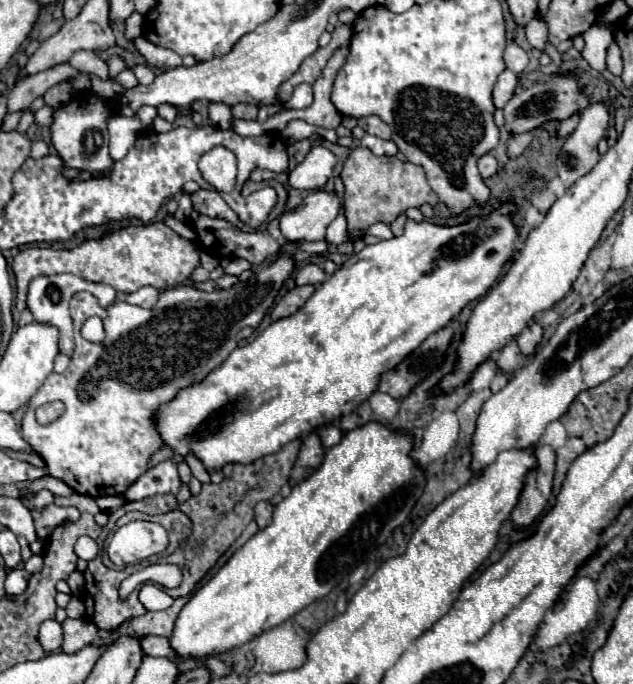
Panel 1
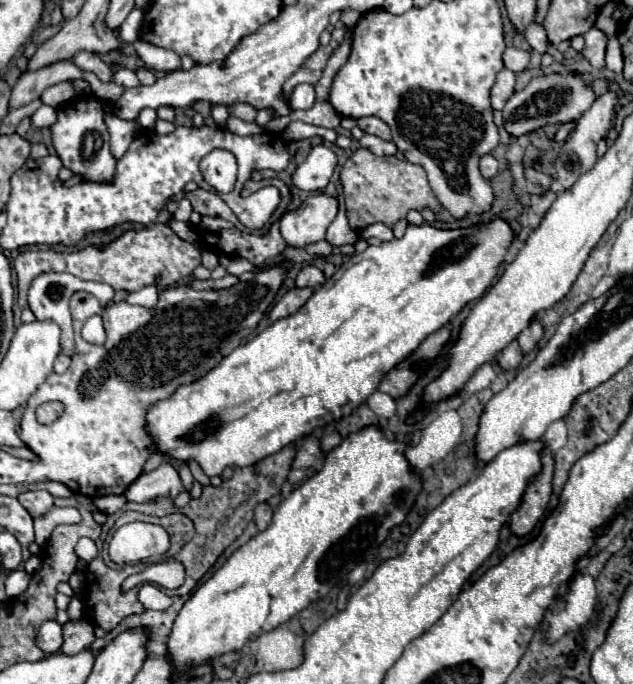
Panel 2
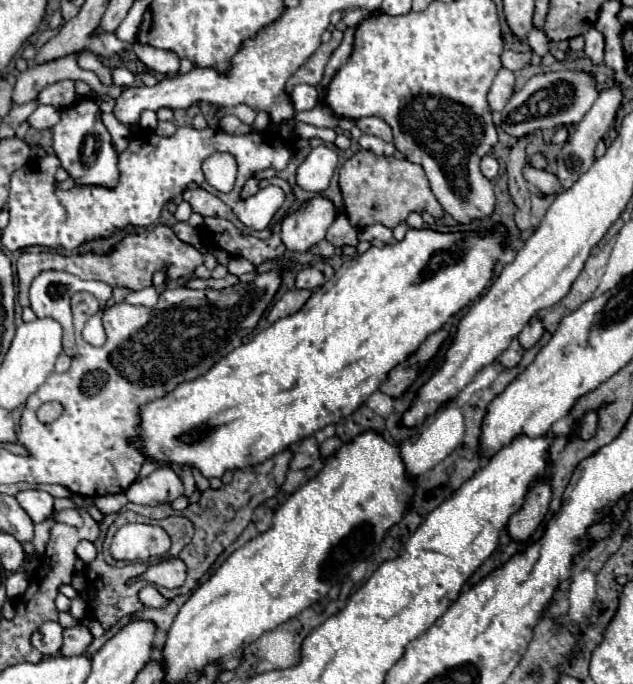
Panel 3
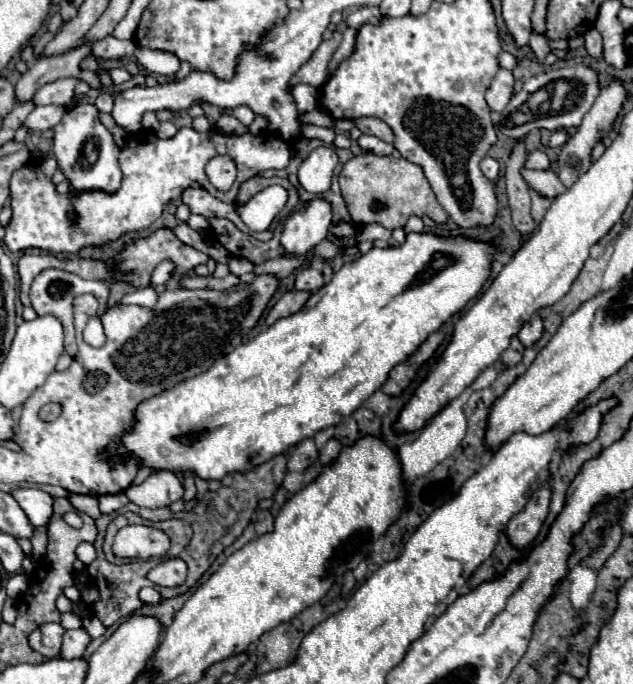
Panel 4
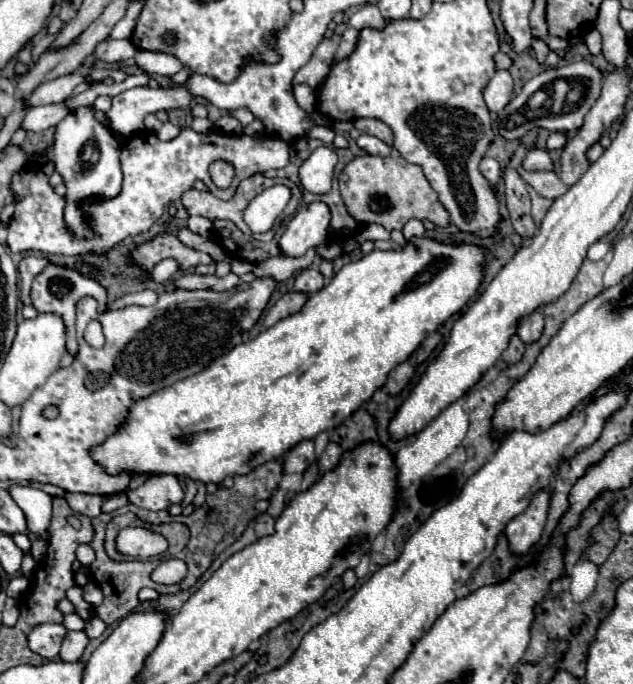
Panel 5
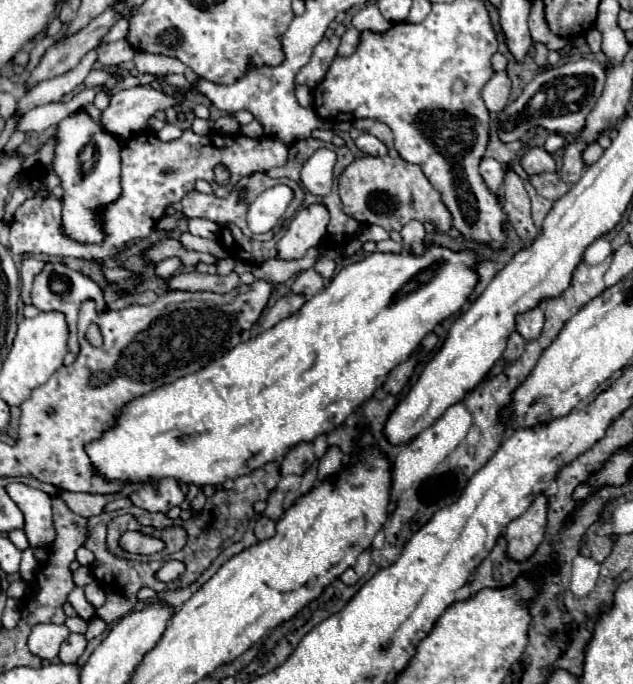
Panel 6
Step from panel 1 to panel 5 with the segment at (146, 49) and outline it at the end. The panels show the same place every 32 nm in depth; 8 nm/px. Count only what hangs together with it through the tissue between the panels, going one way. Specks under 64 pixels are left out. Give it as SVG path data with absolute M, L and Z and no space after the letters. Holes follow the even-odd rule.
M138 50L134 60L136 60L136 66L146 74L174 76L176 72L180 72L184 68L184 64L180 60L176 60L176 56L168 56L168 54L162 54L162 52Z

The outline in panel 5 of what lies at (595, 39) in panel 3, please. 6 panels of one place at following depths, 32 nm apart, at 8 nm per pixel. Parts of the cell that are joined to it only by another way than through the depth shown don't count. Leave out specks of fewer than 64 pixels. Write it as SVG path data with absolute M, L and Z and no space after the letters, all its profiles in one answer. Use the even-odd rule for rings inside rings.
M592 28L592 30L584 36L584 42L586 42L590 54L600 54L600 50L602 50L602 36L600 36L600 32L598 32L596 28Z

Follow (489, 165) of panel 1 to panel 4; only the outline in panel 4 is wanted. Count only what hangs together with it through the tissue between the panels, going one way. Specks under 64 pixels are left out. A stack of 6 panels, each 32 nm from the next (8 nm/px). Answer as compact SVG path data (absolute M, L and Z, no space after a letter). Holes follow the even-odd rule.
M486 156L486 158L480 162L480 170L482 170L482 174L484 174L490 182L496 182L498 176L500 176L500 166L498 166L498 162L496 162L494 158L490 158L490 156Z

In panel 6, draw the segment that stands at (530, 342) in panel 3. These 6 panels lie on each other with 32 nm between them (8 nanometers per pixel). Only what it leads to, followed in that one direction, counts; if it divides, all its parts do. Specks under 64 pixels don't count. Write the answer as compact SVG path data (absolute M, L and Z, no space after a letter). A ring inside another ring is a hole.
M536 306L528 312L522 312L516 316L516 330L526 338L526 340L534 340L536 336L540 336L544 326L544 312L542 306Z

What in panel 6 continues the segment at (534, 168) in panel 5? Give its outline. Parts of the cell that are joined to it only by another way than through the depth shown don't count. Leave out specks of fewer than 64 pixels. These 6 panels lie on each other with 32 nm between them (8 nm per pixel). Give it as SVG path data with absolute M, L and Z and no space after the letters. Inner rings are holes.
M536 146L526 150L520 164L526 170L526 174L530 174L530 176L544 174L544 172L558 172L554 158L544 148L536 148Z

